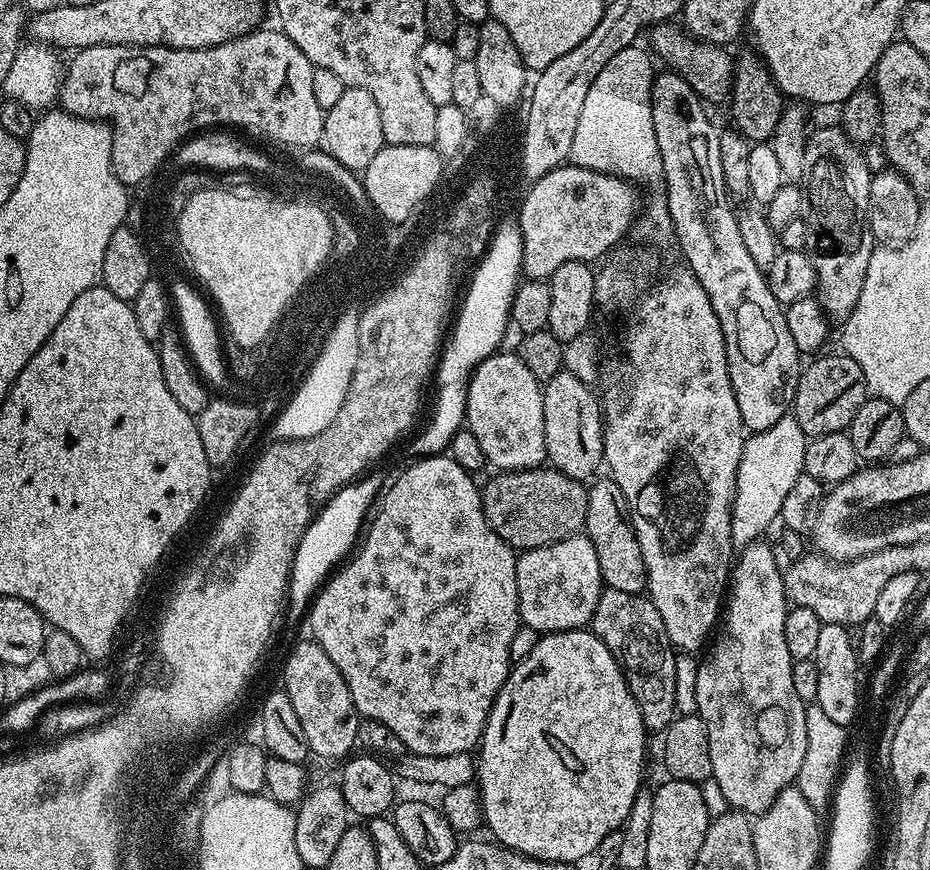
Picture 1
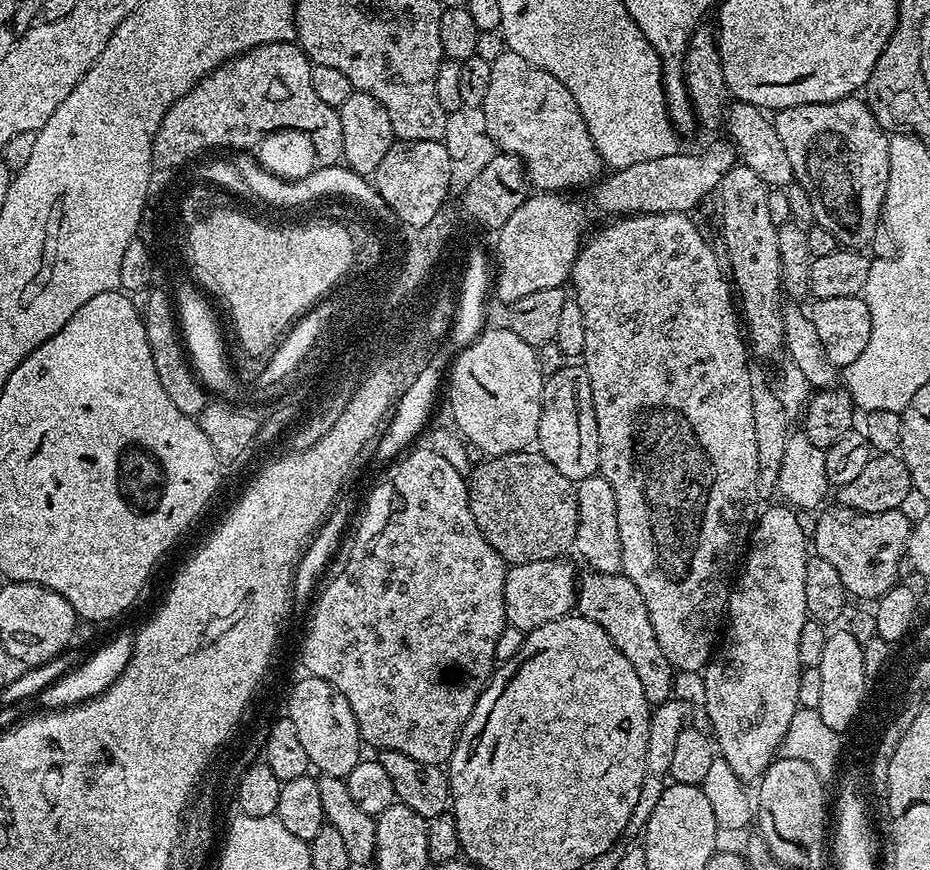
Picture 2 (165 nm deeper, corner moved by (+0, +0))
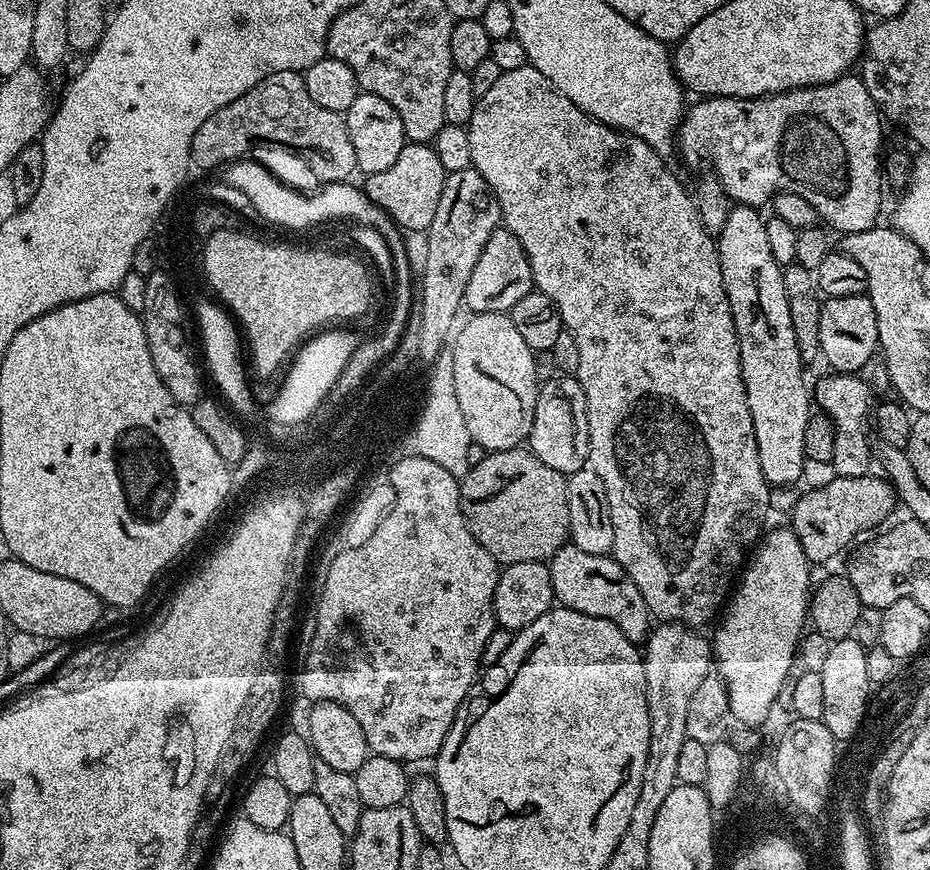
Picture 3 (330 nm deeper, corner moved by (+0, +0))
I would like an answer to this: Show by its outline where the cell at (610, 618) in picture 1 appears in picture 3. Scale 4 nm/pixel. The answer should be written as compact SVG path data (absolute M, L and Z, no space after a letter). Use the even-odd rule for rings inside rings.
M569 542L553 554L548 569L552 594L559 607L614 622L634 645L647 641L654 620L646 606L646 598L642 598L642 590L634 586L634 578L630 578L611 555L586 554L586 550L578 550L576 544Z

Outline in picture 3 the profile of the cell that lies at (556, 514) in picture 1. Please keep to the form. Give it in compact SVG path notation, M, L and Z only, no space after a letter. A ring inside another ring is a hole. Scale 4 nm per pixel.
M521 446L511 448L510 450L498 450L490 452L486 458L479 462L478 465L469 467L468 472L460 480L460 509L464 515L464 521L468 524L470 534L474 534L474 538L486 551L496 559L497 565L507 566L517 564L518 562L545 562L551 561L551 558L556 551L569 543L570 537L568 527L570 526L570 506L566 503L566 486L568 485L568 476L558 470L550 470L550 466L546 466L546 462L542 462L542 458L538 458L527 447Z

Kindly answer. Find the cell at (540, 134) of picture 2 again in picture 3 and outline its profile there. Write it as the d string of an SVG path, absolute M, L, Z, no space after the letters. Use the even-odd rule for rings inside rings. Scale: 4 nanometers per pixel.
M529 63L523 64L518 70L500 73L494 86L477 99L476 109L466 127L470 138L471 167L476 168L478 174L482 174L482 178L491 186L500 207L503 227L508 228L514 238L518 238L530 262L535 291L546 294L546 298L554 302L564 323L564 330L574 334L574 342L578 345L578 370L575 377L580 381L582 394L586 394L586 422L590 430L588 464L598 474L598 478L602 478L602 486L606 486L610 522L614 522L611 555L620 563L622 570L634 578L634 586L642 590L642 598L646 598L649 613L657 621L699 629L699 624L706 623L716 611L721 611L745 563L746 553L761 539L760 527L768 512L770 492L770 486L762 474L762 462L758 462L758 442L754 438L754 422L746 402L746 386L740 365L740 343L722 282L722 266L716 240L702 226L702 218L698 218L691 191L687 187L684 189L679 178L664 165L667 164L665 157L659 156L650 145L642 142L642 138L607 128L594 117L578 110L570 98L562 95Z

